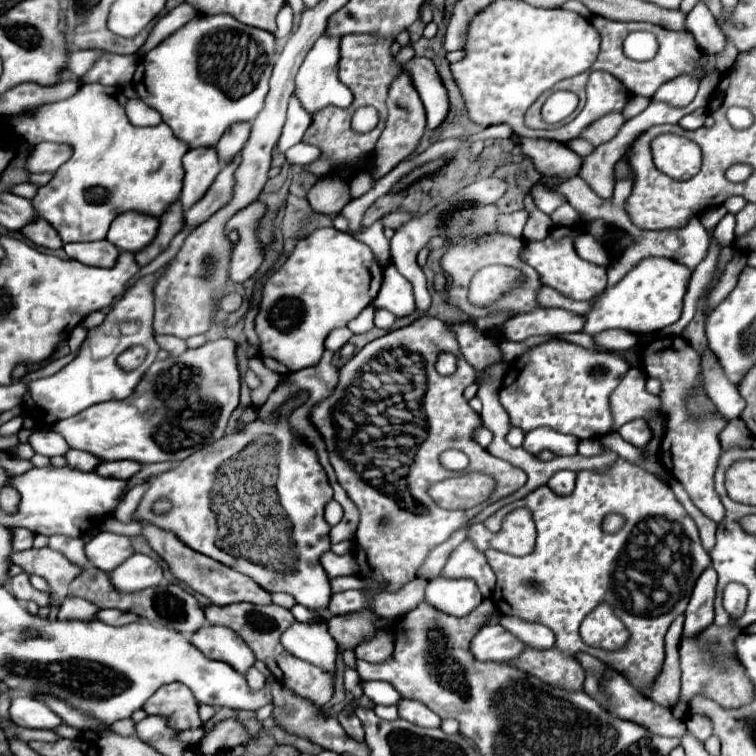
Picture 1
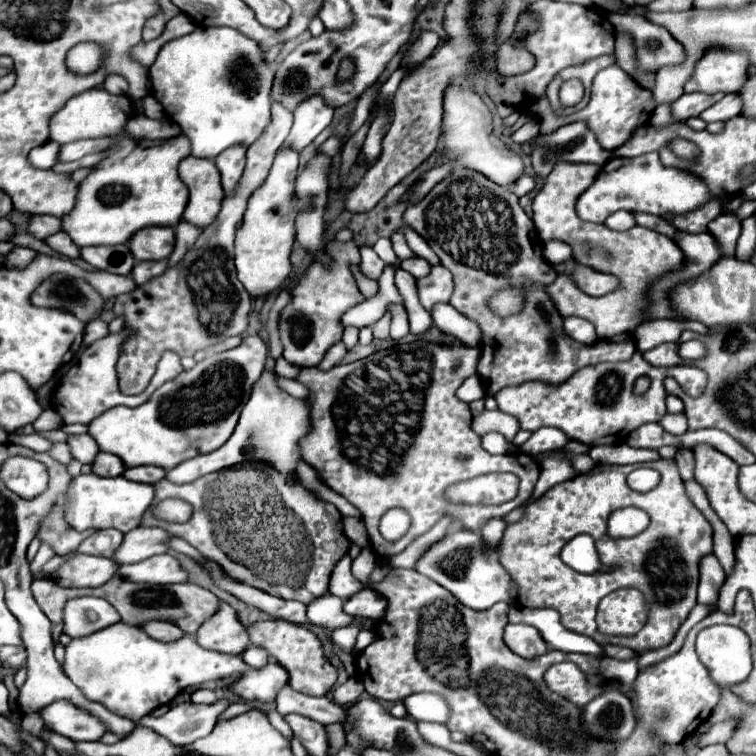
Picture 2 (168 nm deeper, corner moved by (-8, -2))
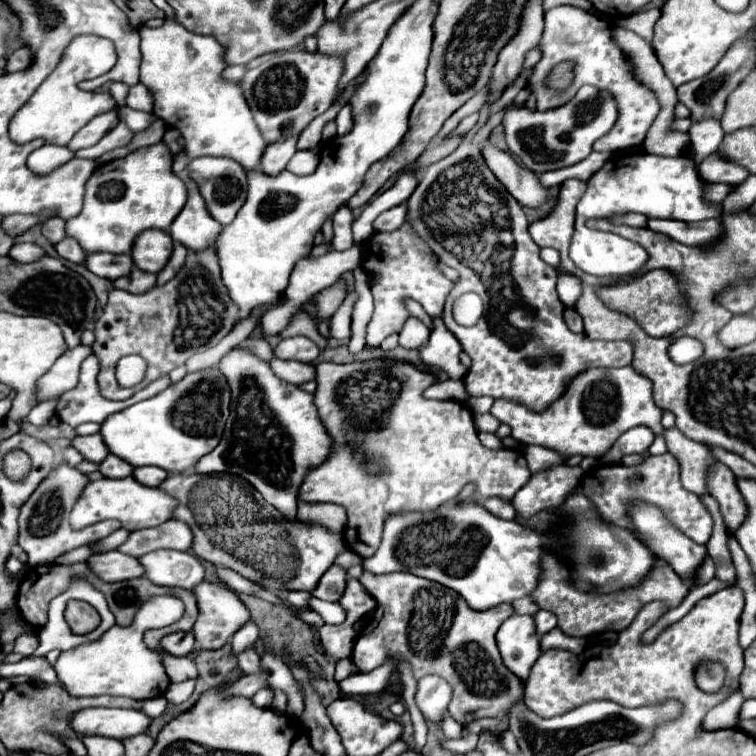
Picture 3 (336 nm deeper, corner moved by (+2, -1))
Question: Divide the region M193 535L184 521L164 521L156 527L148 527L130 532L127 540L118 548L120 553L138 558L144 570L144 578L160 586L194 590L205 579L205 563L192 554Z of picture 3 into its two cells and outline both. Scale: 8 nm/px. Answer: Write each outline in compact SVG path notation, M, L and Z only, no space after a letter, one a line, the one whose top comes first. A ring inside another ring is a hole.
M171 518L156 527L130 532L127 540L121 544L118 551L135 558L160 549L190 552L192 542L193 535L189 526L184 521Z
M174 549L150 551L138 557L144 578L160 586L194 590L205 579L205 563L192 552Z

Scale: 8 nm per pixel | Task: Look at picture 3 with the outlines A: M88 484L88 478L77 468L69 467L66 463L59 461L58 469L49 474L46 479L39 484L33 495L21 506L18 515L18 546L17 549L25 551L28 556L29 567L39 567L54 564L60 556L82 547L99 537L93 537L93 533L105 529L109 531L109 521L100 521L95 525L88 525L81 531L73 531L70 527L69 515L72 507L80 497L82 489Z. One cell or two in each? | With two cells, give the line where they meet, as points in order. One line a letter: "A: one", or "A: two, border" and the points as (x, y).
A: one

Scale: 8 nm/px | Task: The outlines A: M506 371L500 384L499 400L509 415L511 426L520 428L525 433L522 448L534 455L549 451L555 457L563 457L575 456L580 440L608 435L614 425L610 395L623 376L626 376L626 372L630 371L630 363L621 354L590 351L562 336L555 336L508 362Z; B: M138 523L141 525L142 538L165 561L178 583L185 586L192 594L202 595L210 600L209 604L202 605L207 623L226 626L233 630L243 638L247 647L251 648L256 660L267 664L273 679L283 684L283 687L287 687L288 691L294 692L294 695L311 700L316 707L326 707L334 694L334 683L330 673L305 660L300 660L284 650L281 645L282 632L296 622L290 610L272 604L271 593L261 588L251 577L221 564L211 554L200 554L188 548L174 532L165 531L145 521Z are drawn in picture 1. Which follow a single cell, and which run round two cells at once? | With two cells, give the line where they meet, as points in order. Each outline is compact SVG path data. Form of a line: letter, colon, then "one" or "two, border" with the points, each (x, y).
A: two, border (525, 434), (531, 429), (545, 426), (560, 433), (573, 435), (579, 441)
B: two, border (210, 603), (219, 605), (243, 601), (257, 604), (271, 603)

